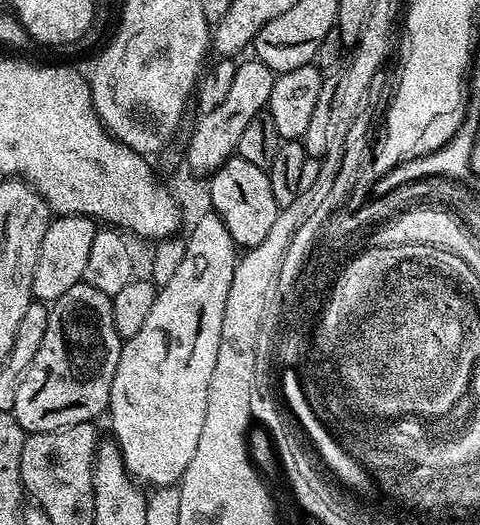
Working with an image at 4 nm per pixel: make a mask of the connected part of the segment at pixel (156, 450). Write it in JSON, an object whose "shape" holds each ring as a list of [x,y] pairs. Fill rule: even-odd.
{"shape":[[[209,212],[203,219],[193,223],[189,231],[190,233],[187,233],[185,237],[183,263],[179,263],[175,275],[171,275],[171,279],[167,279],[167,283],[158,288],[157,298],[154,305],[151,306],[147,320],[143,323],[143,328],[122,344],[119,367],[115,367],[115,379],[111,379],[111,395],[107,410],[109,425],[113,428],[111,437],[121,448],[121,458],[127,471],[145,487],[150,487],[149,485],[153,485],[151,487],[176,486],[180,482],[183,471],[187,471],[187,463],[191,463],[191,458],[195,456],[195,447],[199,447],[199,435],[203,432],[203,423],[207,419],[207,387],[211,387],[211,371],[215,371],[215,359],[219,355],[219,343],[223,331],[223,311],[227,307],[227,291],[231,291],[231,279],[235,275],[239,256],[239,247],[231,239],[231,231],[227,231],[223,219],[216,213]]]}

